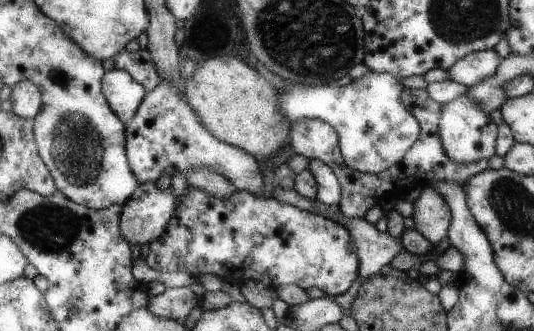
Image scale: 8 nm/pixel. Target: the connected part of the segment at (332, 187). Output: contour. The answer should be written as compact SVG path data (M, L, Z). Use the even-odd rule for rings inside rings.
M314 159L309 160L308 169L317 182L318 194L316 200L328 206L339 206L341 201L341 181L336 172L325 162Z

